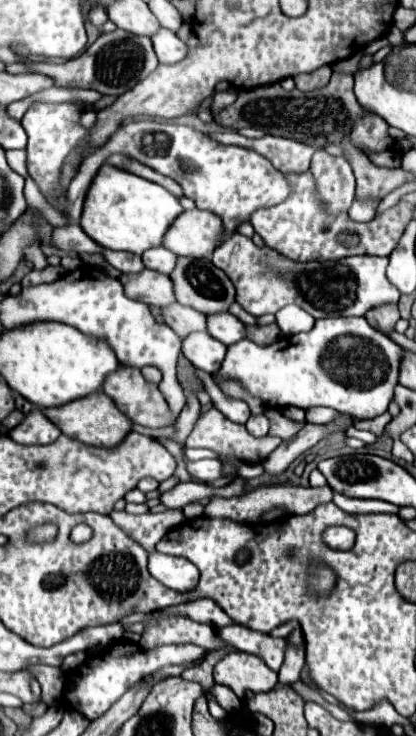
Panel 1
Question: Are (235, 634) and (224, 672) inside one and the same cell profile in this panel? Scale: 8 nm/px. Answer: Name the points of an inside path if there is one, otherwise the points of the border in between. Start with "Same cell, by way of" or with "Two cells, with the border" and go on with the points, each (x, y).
Two cells, with the border (236, 650), (258, 655), (265, 662), (265, 665), (269, 666), (269, 669), (278, 673)

